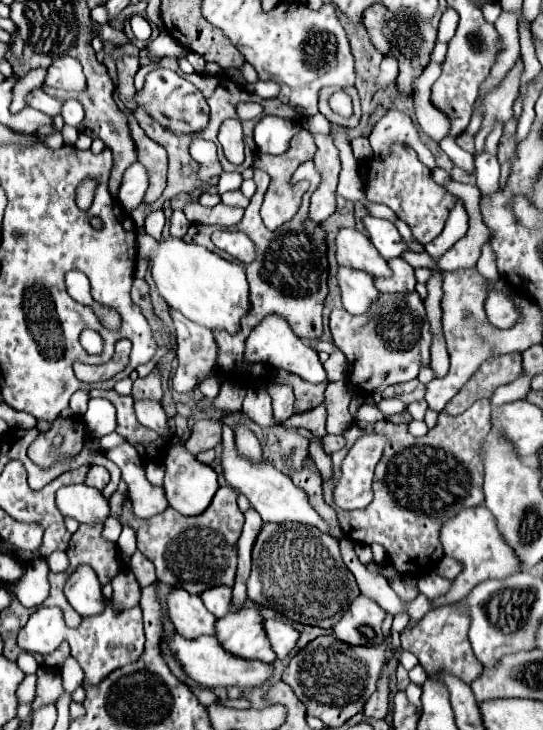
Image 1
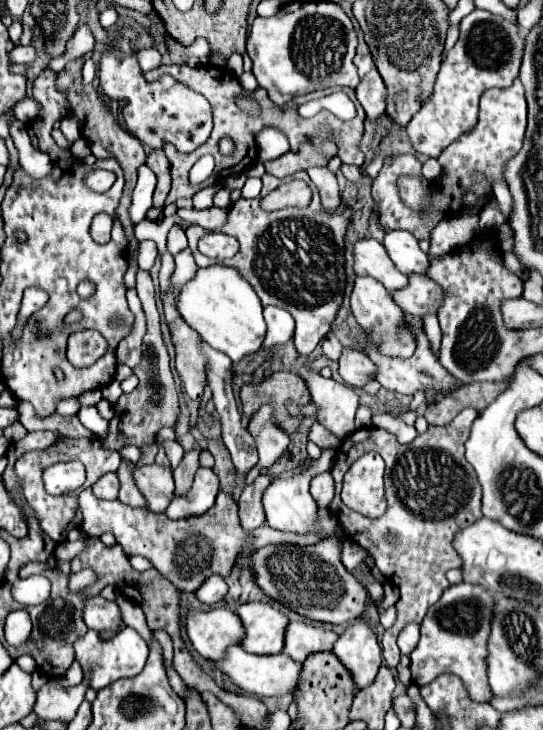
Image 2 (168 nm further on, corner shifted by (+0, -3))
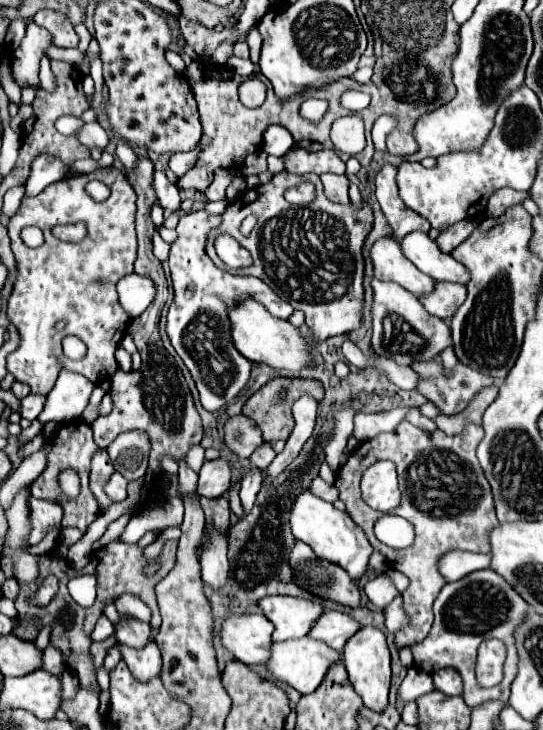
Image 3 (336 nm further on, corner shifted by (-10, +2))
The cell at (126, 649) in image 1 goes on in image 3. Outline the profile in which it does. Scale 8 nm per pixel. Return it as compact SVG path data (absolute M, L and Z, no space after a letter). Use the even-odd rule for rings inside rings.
M148 643L144 649L130 649L126 645L118 645L122 651L128 669L140 683L152 681L152 677L160 677L162 673L162 657L156 643Z

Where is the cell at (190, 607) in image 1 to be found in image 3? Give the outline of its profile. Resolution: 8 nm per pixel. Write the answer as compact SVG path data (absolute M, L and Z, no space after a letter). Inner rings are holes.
M262 613L230 615L222 625L222 645L246 665L262 665L272 647L272 623Z

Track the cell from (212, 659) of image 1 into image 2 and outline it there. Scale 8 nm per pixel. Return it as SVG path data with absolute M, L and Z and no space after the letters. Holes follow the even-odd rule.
M230 646L226 648L224 658L220 660L210 660L216 670L226 674L244 694L252 694L258 698L264 696L282 696L286 692L294 692L298 684L298 674L302 670L300 664L296 664L292 658L286 654L272 654L272 656L258 656L258 654L248 654L240 646Z

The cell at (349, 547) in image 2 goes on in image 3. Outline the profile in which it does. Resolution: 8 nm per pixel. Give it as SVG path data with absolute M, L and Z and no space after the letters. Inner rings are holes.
M304 491L296 497L296 503L292 507L292 517L290 517L292 533L298 541L306 543L312 547L312 551L326 561L332 561L346 569L354 581L362 579L362 575L368 569L368 559L374 551L370 541L366 539L364 531L354 525L354 521L348 517L348 513L334 509L332 503L326 503L318 497L314 497L310 491Z

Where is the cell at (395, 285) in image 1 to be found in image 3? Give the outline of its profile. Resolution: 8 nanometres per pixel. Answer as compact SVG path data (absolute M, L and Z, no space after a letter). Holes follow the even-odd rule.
M440 281L436 283L436 289L430 295L422 297L420 301L430 315L448 321L456 313L456 309L466 301L466 287Z

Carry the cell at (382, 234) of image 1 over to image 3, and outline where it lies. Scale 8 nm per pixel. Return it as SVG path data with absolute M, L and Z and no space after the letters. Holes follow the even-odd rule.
M414 231L406 235L400 243L404 255L426 275L430 275L434 281L450 281L450 283L462 283L466 285L470 279L468 269L460 265L460 261L454 261L452 255L442 253L434 239L430 239L422 231Z

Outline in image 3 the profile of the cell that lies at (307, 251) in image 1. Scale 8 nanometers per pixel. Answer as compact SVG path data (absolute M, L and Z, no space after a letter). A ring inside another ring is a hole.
M278 173L274 175L268 183L260 185L258 189L250 189L244 191L234 203L228 205L228 209L222 213L222 225L216 227L210 237L208 237L208 245L206 245L206 253L210 255L210 259L220 267L220 269L228 269L232 275L254 275L258 279L262 279L272 291L278 293L278 297L282 297L284 301L288 301L294 309L304 311L306 315L306 325L312 329L312 341L324 341L328 337L334 335L342 335L342 333L350 333L354 329L358 329L362 325L362 307L364 307L364 257L362 257L362 245L368 237L368 233L372 231L372 209L364 203L364 207L360 211L354 211L352 205L338 205L332 203L324 197L322 191L322 183L320 177L314 173L306 175L292 175L292 173ZM302 181L310 181L316 187L316 199L308 203L308 211L304 209L296 209L292 207L286 199L284 199L284 191L302 183ZM248 215L258 215L258 225L254 227L254 231L250 233L250 237L244 237L240 233L240 225ZM218 233L226 233L232 235L242 247L246 247L252 253L254 265L246 267L246 269L230 269L226 267L220 257L214 251L214 241Z

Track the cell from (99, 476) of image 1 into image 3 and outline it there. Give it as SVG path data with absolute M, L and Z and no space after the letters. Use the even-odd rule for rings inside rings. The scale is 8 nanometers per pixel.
M114 473L110 477L110 481L104 485L104 491L114 503L118 503L118 501L126 499L126 485L128 485L128 481L120 473Z

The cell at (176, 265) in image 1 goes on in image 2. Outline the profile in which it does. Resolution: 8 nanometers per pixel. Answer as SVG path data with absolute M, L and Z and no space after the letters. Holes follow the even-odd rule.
M212 264L198 268L196 276L178 288L178 310L204 342L230 356L232 362L240 362L246 354L258 352L262 346L266 334L262 304L254 288L230 266Z

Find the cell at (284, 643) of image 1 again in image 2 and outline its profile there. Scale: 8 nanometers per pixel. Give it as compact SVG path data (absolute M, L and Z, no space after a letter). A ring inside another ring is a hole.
M290 622L284 634L284 654L290 654L294 662L304 662L308 654L332 650L338 636L324 626L306 624L306 622Z

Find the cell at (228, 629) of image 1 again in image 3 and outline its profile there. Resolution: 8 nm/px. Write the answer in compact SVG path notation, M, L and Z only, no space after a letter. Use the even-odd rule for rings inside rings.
M274 595L258 601L262 613L274 623L274 641L298 639L310 633L316 619L324 613L322 605L310 599Z

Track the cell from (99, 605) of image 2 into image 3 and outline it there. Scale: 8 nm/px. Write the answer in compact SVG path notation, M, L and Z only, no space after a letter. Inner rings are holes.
M132 619L128 623L120 621L116 625L116 637L118 637L118 643L128 645L132 649L144 649L144 645L148 645L148 641L152 641L150 625L142 623L138 619Z

